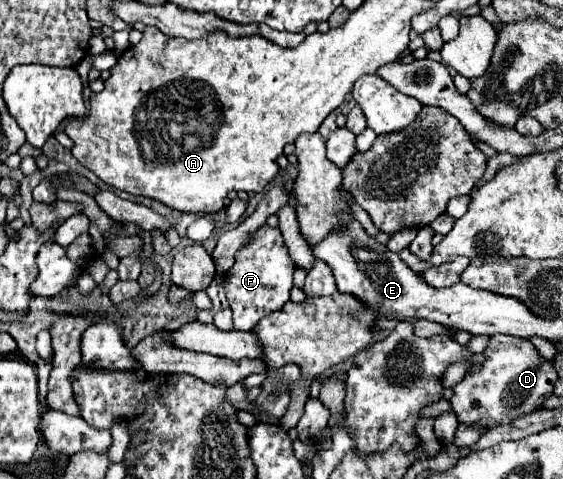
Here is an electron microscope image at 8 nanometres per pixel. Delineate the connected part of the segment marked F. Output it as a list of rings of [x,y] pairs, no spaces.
[[[264,225],[254,235],[252,243],[236,253],[236,263],[224,277],[226,297],[234,313],[234,327],[238,331],[252,331],[262,317],[270,315],[272,311],[278,311],[290,299],[288,293],[292,289],[294,271],[296,271],[296,263],[288,253],[280,229],[272,229]]]

